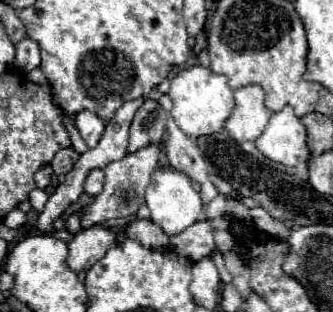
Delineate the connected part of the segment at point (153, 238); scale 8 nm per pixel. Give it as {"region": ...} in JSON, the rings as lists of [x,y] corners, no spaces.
{"region":[[[138,220],[138,222],[130,224],[126,228],[126,234],[130,234],[130,238],[138,238],[138,242],[142,242],[142,246],[154,248],[154,250],[166,248],[170,244],[164,230],[160,226],[154,226],[154,222],[150,222],[150,220]]]}

